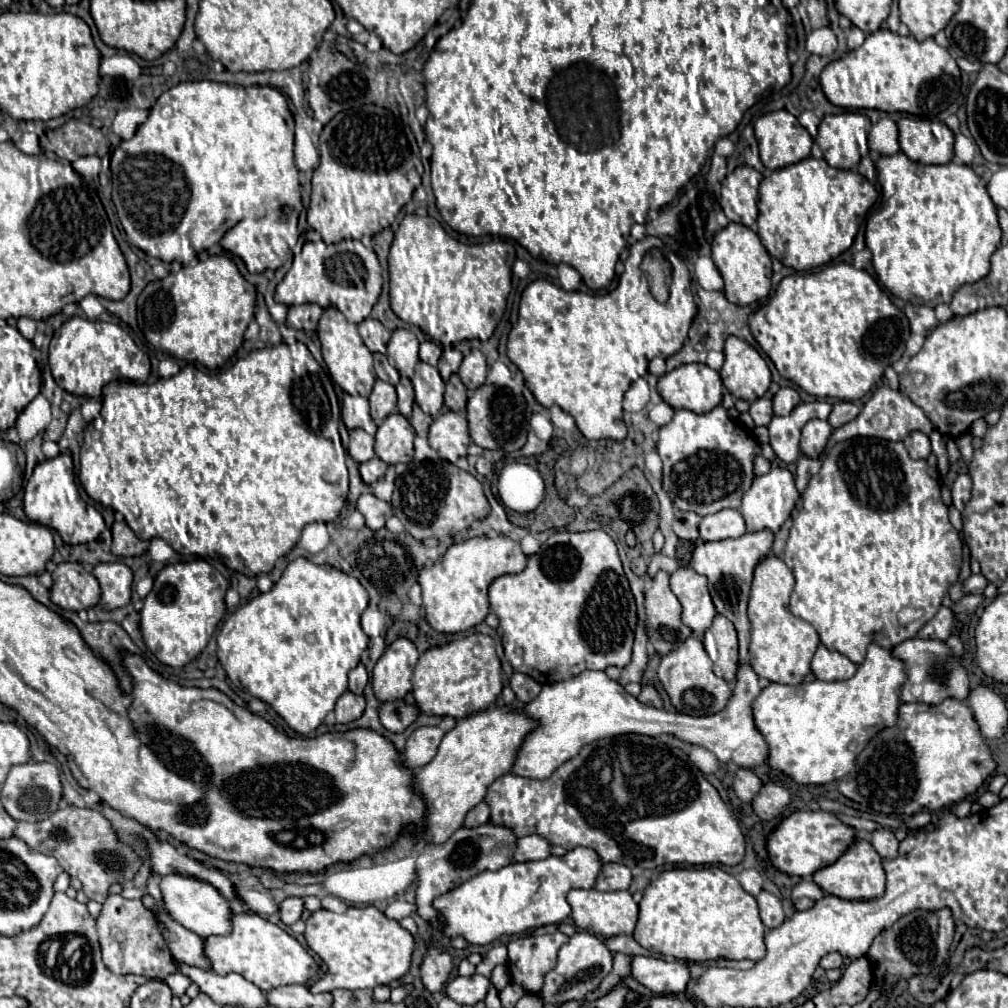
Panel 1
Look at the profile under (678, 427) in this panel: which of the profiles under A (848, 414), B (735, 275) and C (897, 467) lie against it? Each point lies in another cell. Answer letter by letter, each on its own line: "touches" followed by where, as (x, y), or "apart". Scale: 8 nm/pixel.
A: apart
B: apart
C: apart

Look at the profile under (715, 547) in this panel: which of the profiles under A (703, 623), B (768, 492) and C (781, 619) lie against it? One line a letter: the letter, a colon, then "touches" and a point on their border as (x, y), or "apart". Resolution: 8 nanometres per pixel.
A: touches (707, 587)
B: touches (761, 530)
C: touches (747, 607)

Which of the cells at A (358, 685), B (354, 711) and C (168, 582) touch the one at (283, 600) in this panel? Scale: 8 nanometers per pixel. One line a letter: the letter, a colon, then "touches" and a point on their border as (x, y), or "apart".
A: touches (349, 672)
B: touches (338, 698)
C: touches (220, 623)

